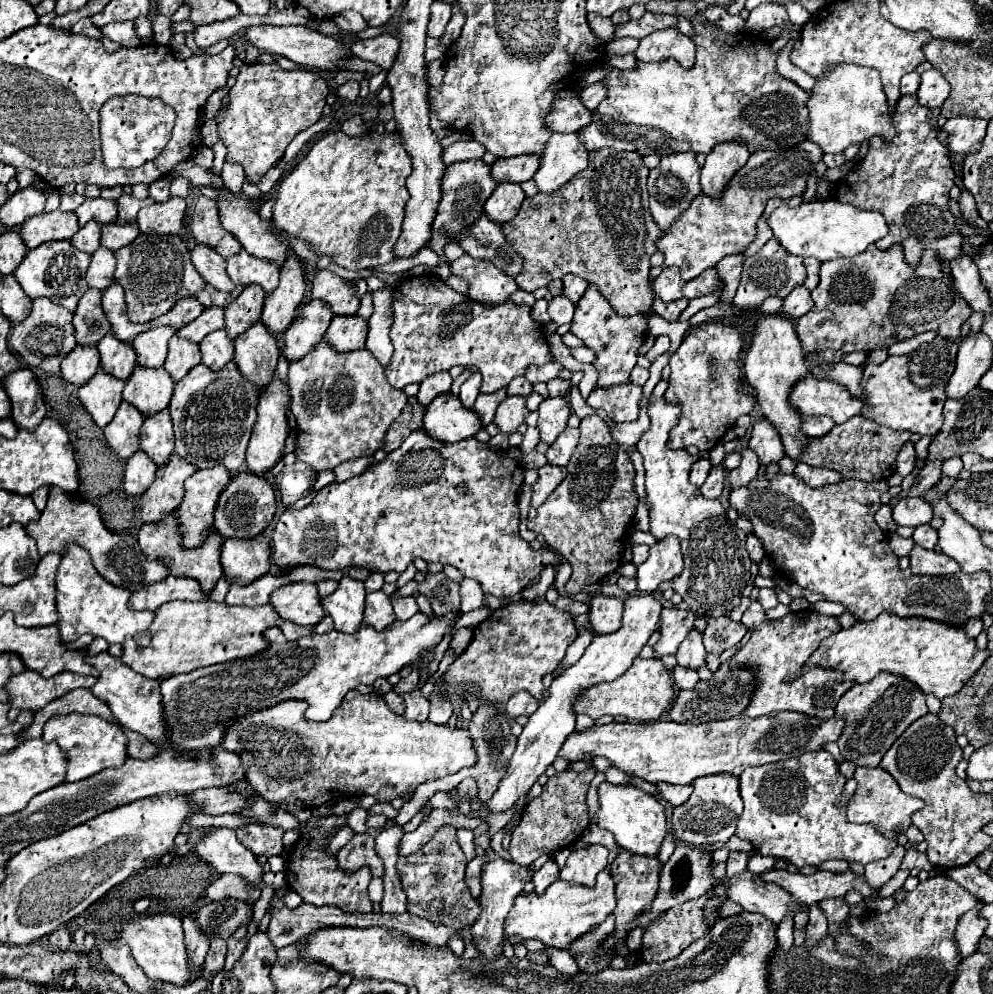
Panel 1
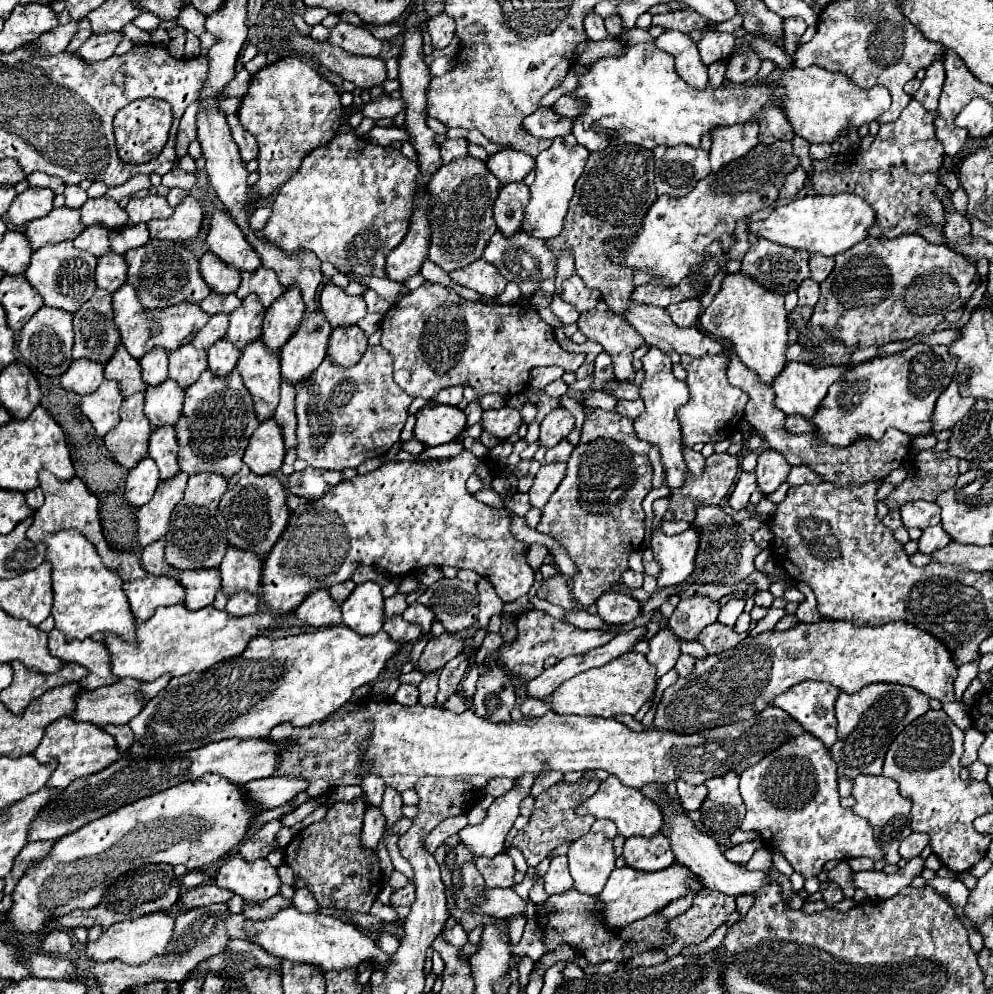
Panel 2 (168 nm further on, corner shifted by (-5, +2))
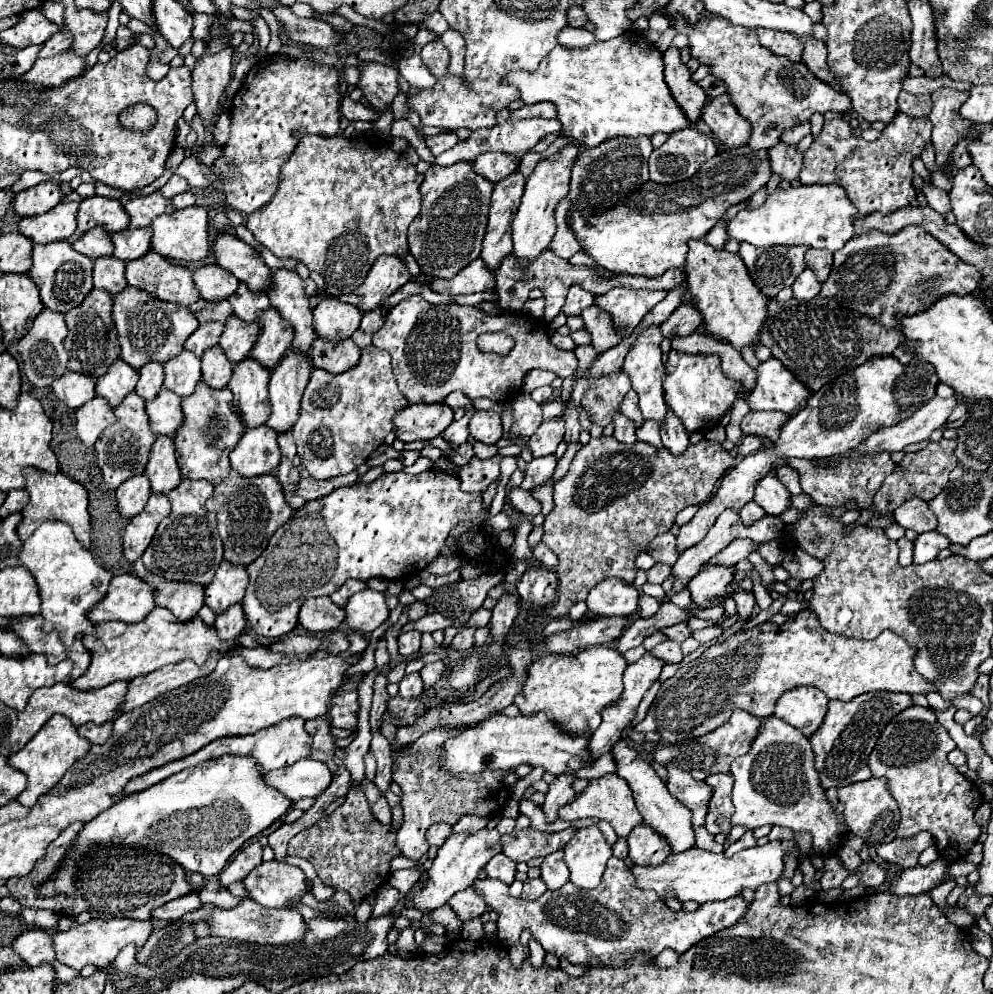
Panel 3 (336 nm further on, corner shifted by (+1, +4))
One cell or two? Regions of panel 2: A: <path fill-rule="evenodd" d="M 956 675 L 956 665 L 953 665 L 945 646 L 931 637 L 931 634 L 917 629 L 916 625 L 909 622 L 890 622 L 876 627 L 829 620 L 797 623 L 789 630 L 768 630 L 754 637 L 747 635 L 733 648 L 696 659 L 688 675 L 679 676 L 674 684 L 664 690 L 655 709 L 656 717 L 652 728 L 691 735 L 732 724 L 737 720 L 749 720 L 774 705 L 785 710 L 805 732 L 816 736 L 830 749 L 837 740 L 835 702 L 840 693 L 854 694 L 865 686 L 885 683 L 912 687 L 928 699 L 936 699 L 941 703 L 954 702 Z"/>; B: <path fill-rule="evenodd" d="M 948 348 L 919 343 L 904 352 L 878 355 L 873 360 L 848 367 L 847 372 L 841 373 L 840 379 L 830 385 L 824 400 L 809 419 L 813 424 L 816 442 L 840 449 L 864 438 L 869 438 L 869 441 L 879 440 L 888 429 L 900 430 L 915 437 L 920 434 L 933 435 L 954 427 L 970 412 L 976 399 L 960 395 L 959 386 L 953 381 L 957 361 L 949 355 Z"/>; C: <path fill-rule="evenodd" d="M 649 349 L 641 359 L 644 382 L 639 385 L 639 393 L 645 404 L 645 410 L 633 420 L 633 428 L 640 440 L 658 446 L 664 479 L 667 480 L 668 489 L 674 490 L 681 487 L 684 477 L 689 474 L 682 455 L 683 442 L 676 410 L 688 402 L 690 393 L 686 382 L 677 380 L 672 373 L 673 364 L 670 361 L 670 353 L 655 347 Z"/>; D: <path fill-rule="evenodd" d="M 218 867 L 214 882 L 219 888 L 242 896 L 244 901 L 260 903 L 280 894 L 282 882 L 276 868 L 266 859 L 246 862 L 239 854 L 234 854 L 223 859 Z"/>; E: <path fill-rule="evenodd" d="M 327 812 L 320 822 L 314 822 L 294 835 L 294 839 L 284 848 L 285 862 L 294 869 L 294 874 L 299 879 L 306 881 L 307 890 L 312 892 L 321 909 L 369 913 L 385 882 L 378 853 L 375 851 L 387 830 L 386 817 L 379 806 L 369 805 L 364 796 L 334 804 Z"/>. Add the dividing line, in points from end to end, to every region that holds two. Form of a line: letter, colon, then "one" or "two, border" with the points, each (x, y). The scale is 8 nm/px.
A: two, border (841, 692), (828, 681), (809, 679), (792, 685), (781, 693), (772, 702), (773, 704)
B: two, border (953, 381), (939, 394), (935, 401), (929, 433)
C: one
D: one
E: two, border (368, 804), (362, 822), (361, 842), (365, 847), (371, 848), (374, 851)

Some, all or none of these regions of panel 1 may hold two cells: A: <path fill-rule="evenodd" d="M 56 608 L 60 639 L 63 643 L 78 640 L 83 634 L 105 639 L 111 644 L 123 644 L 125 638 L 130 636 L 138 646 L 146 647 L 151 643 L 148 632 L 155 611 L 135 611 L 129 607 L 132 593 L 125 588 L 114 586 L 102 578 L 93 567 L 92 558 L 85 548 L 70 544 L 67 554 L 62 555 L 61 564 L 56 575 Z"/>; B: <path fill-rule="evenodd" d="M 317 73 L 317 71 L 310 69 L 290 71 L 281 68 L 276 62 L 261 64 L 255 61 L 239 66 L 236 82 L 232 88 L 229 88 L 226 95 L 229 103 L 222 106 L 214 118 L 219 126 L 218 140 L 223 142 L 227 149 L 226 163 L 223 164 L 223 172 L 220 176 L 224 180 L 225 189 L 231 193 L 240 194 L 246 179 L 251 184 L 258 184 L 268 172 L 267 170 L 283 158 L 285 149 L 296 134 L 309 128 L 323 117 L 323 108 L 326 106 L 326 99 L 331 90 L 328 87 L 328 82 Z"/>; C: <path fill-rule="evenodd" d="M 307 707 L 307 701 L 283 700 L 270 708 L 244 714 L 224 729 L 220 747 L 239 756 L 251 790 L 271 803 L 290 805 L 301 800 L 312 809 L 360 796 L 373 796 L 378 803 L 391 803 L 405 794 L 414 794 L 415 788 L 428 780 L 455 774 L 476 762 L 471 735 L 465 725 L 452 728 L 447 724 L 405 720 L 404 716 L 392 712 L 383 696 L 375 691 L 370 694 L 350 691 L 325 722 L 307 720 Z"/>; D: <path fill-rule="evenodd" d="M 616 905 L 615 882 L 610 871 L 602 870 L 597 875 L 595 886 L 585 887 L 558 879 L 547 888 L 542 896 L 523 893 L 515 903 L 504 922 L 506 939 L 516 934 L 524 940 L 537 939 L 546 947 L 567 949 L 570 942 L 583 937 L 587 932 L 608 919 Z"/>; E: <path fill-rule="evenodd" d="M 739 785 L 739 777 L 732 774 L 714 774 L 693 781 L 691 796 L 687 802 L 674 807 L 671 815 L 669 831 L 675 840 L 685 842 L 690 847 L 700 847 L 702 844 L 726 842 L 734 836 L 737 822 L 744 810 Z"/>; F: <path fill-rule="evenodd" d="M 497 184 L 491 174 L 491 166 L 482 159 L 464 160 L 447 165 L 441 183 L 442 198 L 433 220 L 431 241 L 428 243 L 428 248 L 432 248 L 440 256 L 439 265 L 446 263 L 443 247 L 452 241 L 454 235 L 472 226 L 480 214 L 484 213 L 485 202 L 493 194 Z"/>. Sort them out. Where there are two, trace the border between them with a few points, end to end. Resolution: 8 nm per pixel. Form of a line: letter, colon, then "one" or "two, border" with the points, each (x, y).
A: one
B: two, border (226, 163), (238, 163), (242, 167), (246, 178)
C: one
D: one
E: one
F: one

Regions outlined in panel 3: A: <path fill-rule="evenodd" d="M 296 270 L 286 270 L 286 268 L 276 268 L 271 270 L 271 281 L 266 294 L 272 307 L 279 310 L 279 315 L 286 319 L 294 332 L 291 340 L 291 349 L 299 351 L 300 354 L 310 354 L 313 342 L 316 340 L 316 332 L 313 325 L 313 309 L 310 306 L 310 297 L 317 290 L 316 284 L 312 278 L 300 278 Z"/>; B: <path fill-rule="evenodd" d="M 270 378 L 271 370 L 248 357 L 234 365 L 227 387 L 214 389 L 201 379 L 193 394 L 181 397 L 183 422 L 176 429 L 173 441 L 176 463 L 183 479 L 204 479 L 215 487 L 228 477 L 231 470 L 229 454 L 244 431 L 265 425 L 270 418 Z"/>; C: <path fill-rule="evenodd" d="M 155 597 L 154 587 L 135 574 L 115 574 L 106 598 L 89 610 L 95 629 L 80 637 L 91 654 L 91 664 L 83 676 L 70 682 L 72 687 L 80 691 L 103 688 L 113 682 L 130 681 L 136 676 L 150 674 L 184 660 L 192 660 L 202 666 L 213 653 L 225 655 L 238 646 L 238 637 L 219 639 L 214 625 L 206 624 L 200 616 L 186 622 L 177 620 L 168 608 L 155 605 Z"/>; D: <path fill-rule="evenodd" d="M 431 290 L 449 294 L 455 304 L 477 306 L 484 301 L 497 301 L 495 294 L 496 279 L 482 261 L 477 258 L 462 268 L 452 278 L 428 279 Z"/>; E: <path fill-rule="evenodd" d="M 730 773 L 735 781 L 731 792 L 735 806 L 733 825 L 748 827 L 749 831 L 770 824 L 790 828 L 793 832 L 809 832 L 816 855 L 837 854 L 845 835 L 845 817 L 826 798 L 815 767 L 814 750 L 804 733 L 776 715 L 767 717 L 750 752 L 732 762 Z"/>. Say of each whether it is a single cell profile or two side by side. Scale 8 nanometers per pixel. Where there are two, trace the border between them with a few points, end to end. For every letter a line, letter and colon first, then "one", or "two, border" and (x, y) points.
A: one
B: two, border (227, 386), (231, 391), (232, 399), (242, 422), (247, 427)
C: two, border (155, 605), (138, 621), (106, 620), (95, 624)
D: two, border (494, 292), (472, 293), (451, 295)
E: one

